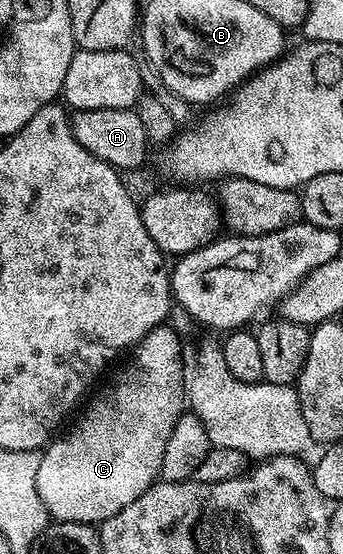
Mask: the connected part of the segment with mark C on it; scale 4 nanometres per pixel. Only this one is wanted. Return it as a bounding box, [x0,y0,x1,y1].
[37,324,185,524]

